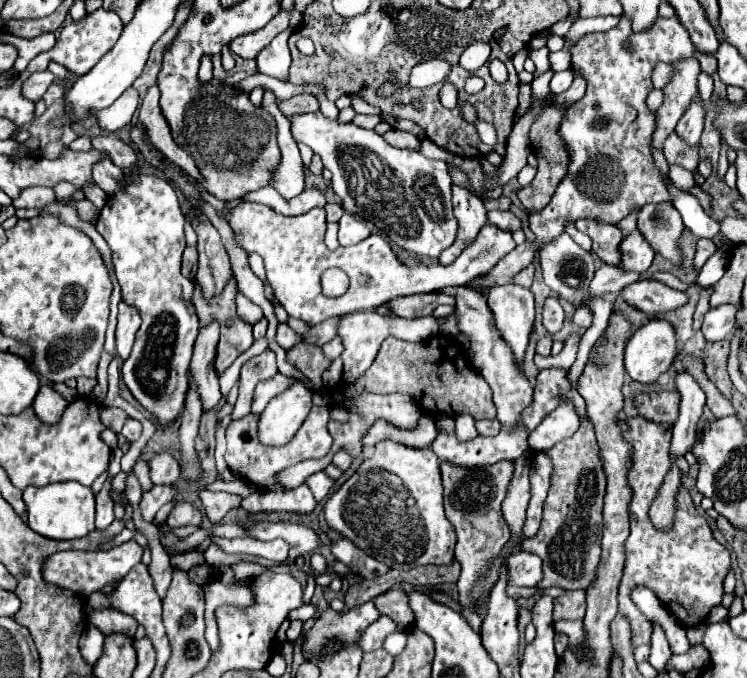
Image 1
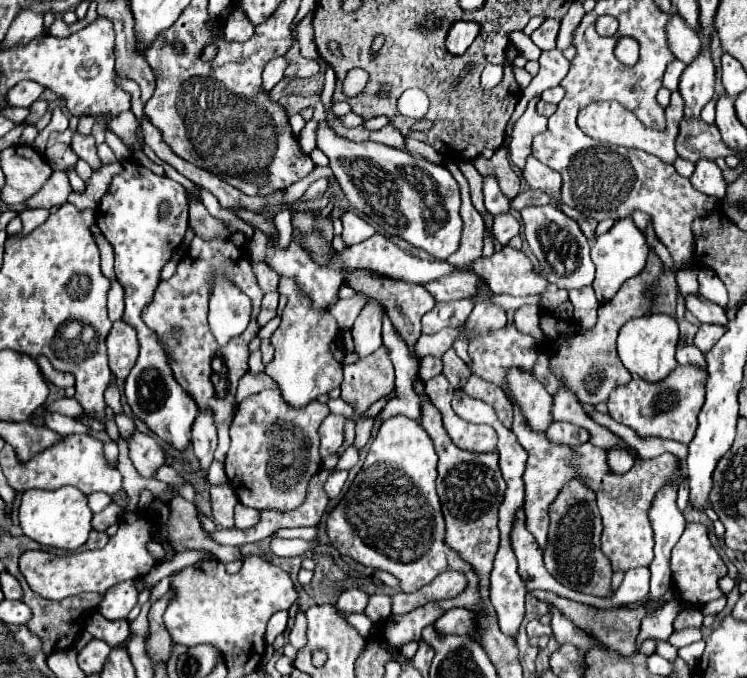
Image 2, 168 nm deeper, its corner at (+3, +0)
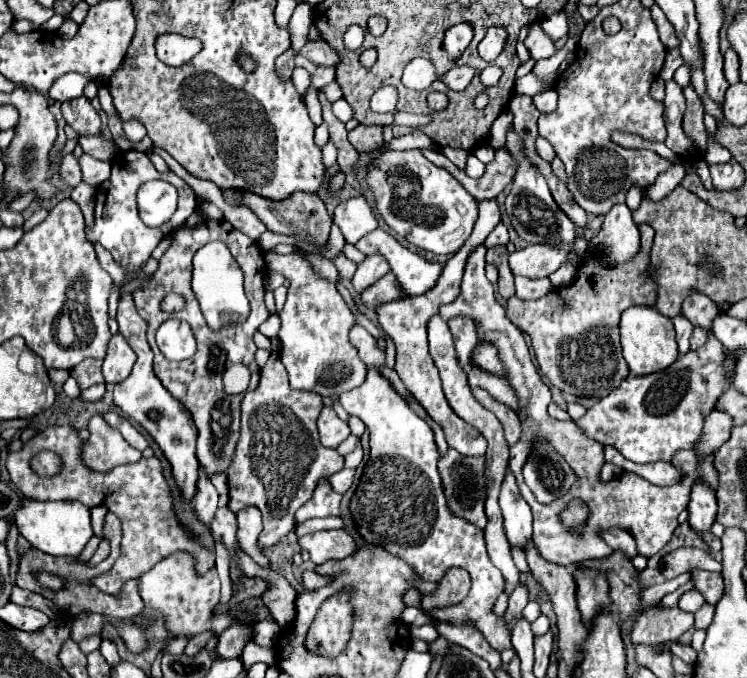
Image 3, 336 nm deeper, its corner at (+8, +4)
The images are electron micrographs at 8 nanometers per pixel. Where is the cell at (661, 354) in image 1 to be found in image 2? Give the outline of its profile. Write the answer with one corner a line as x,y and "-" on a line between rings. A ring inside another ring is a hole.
653,313
653,315
631,319
629,323
623,325
623,329
619,331
619,339
617,339
621,363
635,377
641,377
645,381
661,381
677,367
677,361
675,361
677,339
679,339
679,329
677,329
675,317

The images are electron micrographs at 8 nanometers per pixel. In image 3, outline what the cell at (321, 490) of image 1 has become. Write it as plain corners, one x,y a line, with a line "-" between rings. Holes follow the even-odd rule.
342,469
342,471
338,471
336,475
330,477
330,485
332,485
332,489
334,489
336,493
344,495
344,493
350,489
352,479
354,479
354,471
352,471
352,469

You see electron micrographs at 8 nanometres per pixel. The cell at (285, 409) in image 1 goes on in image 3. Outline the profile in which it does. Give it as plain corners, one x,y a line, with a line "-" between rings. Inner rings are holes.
266,253
266,265
272,271
282,273
288,281
288,299
284,303
284,309
280,311
282,329
278,333
280,339
280,359
290,375
290,387
298,391
316,391
322,397
340,395
344,391
350,391
354,387
360,387
366,379
366,363
358,357
358,349
350,343
350,329
354,327
354,313
350,311
344,297
338,293
336,285
328,279
320,277
314,267
300,255
278,255
278,253

